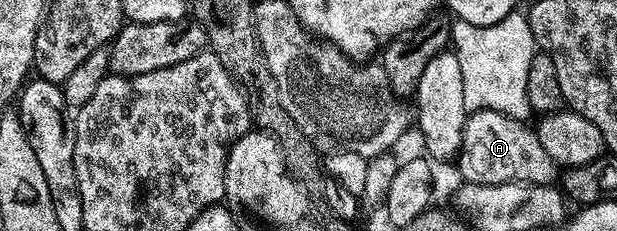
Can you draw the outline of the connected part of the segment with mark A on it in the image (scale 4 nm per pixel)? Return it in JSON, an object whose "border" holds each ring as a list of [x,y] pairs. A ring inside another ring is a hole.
{"border":[[[474,111],[465,118],[464,132],[458,152],[460,175],[465,184],[498,185],[499,183],[526,183],[534,187],[555,184],[558,165],[542,149],[539,134],[528,128],[527,122],[512,119],[497,111]]]}

